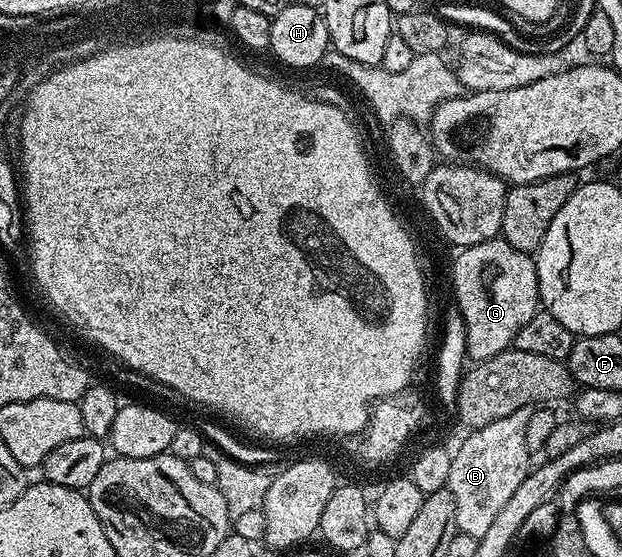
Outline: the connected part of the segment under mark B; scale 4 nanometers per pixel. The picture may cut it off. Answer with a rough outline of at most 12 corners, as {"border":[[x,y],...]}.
{"border":[[512,411],[460,441],[446,486],[459,532],[486,535],[531,472]]}

